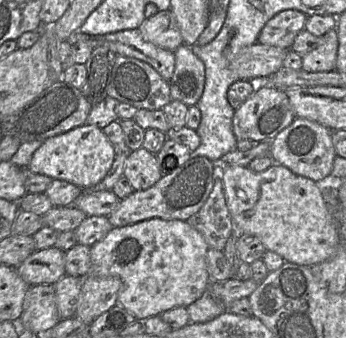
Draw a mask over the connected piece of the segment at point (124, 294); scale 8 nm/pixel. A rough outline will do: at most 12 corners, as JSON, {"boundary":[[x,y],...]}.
{"boundary":[[184,220],[112,228],[91,275],[121,281],[143,322],[187,308],[211,278],[203,235]]}

